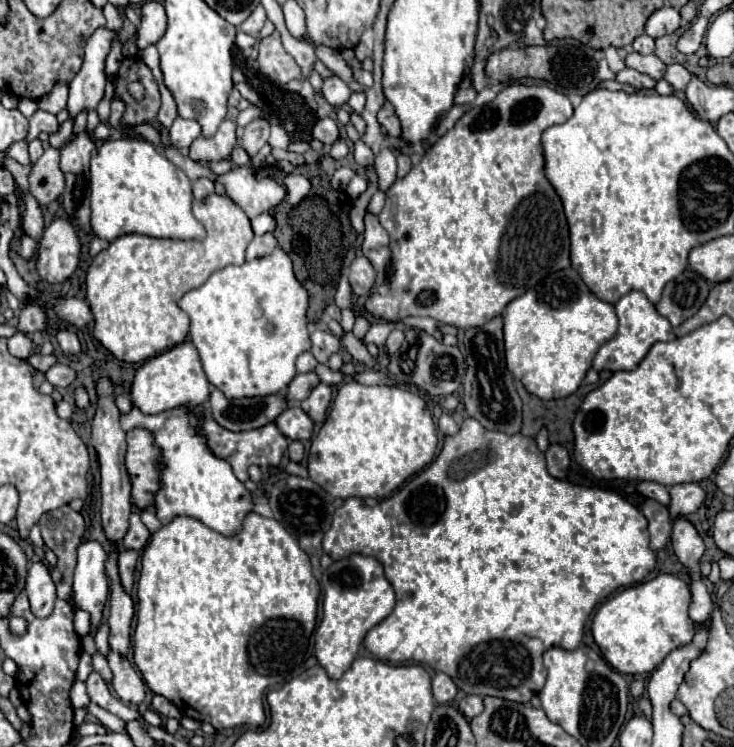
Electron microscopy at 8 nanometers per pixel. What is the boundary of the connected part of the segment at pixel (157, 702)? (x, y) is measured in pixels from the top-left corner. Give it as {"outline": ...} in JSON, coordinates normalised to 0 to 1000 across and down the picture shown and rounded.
{"outline":[[[211,930],[211,933],[208,933],[208,949],[211,949],[217,957],[222,957],[222,960],[238,960],[238,963],[247,963],[244,949],[241,949],[230,936],[225,936],[222,930]]]}

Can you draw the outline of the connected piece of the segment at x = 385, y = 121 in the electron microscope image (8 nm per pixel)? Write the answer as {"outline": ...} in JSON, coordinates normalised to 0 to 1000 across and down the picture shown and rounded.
{"outline":[[[533,138],[522,141],[522,146],[516,149],[514,159],[522,167],[522,173],[527,175],[527,181],[533,181],[533,183],[544,183],[546,181],[546,165],[544,165],[544,159],[541,159]]]}

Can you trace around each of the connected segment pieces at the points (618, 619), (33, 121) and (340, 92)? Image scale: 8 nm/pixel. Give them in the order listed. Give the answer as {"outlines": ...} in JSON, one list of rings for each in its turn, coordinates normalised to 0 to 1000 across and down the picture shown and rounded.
{"outlines":[[[[895,770],[887,778],[854,786],[824,805],[805,834],[805,847],[824,885],[849,904],[887,901],[917,869],[944,855],[944,834],[936,823],[939,786],[920,770]]],[[[50,146],[50,149],[40,157],[40,181],[37,181],[37,189],[50,186],[53,178],[67,178],[67,181],[69,181],[69,178],[75,178],[78,173],[80,173],[78,159],[75,159],[69,151]]],[[[451,100],[451,103],[440,106],[437,124],[448,135],[448,141],[454,141],[454,143],[462,143],[462,141],[473,138],[475,130],[478,130],[478,119],[459,100]]]]}

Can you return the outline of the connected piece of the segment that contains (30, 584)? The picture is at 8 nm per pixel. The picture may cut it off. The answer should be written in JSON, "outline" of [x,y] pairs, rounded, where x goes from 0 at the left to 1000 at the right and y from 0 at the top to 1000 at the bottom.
{"outline":[[[59,751],[40,756],[34,794],[42,805],[42,818],[50,826],[64,826],[72,818],[72,807],[75,807],[78,797],[75,797],[75,786],[72,786],[67,759]]]}

